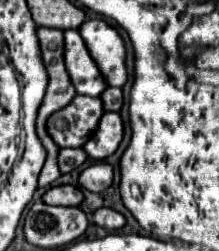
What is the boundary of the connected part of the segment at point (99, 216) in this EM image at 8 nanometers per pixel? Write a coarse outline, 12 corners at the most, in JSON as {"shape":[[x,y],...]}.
{"shape":[[104,207],[94,213],[94,223],[104,229],[126,225],[122,213]]}

